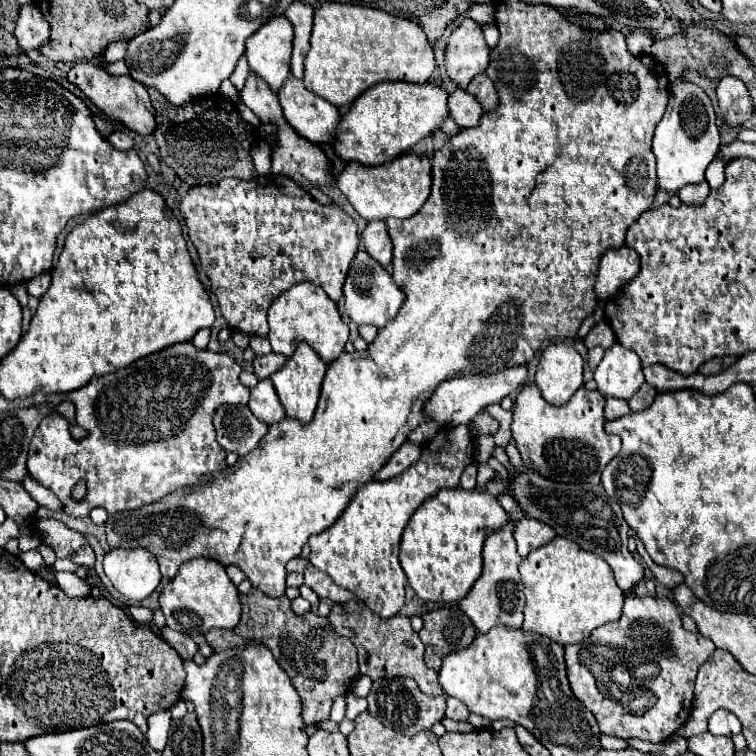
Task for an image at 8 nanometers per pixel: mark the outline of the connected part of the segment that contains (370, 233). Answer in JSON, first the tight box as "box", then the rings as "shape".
{"box":[363,221,393,265],"shape":[[[371,221],[365,231],[363,231],[363,241],[367,247],[367,253],[379,261],[381,265],[389,265],[391,263],[391,255],[393,255],[393,243],[389,239],[387,233],[387,225],[385,221]]]}

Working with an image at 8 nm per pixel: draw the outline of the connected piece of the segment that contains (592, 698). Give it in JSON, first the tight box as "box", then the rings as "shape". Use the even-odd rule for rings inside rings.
{"box":[565,595,713,743],"shape":[[[629,595],[619,621],[599,627],[581,643],[565,645],[565,665],[573,695],[593,713],[601,733],[661,743],[689,719],[697,669],[713,651],[711,639],[683,629],[671,599]]]}

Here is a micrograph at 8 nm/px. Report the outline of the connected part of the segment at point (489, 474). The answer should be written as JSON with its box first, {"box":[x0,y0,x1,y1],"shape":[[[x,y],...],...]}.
{"box":[477,463,497,489],"shape":[[[479,463],[477,489],[485,489],[485,485],[487,485],[491,479],[495,479],[495,475],[497,475],[497,471],[495,471],[495,469],[491,469],[489,465],[483,465],[483,463]]]}

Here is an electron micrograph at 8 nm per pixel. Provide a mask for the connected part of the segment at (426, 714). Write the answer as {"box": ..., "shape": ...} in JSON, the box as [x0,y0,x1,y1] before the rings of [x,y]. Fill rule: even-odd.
{"box":[367,677,447,735],"shape":[[[385,677],[385,679],[373,681],[373,687],[367,695],[367,703],[369,703],[367,711],[375,719],[379,719],[385,727],[401,731],[405,735],[417,735],[419,731],[429,731],[435,723],[443,719],[445,707],[447,707],[445,701],[447,701],[445,695],[431,697],[421,693],[417,683],[409,677]]]}

